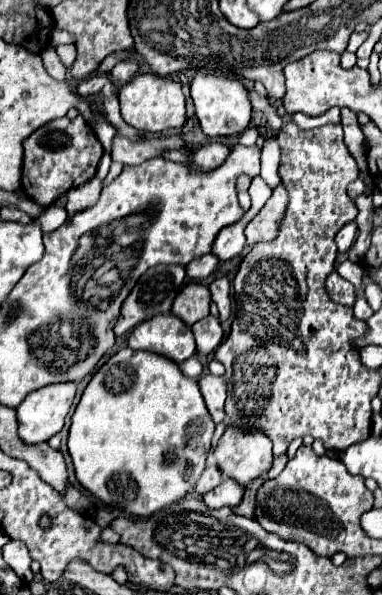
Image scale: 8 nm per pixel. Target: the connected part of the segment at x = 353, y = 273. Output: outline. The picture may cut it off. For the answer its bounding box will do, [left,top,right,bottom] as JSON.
[336,260,364,290]

